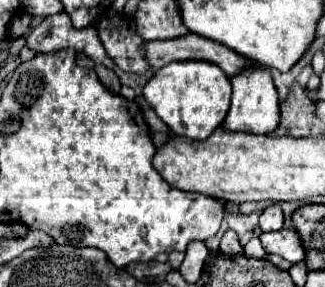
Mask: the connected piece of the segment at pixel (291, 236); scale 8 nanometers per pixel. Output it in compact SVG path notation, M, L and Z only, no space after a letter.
M283 228L279 232L261 234L261 244L267 254L281 254L289 262L305 260L305 248L295 228Z

